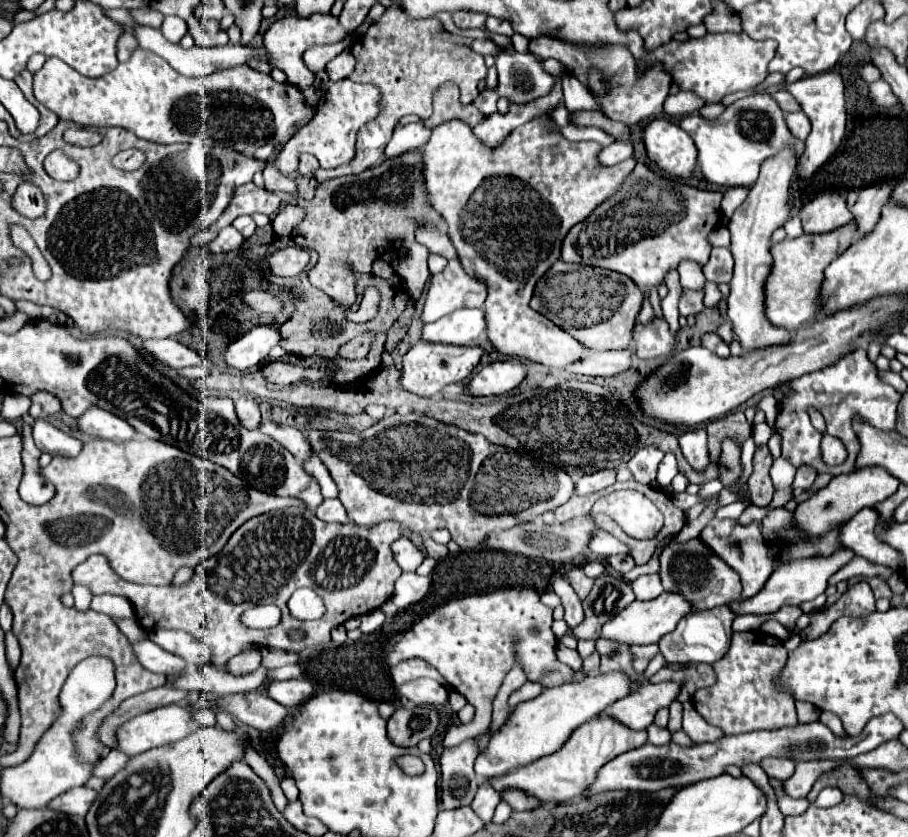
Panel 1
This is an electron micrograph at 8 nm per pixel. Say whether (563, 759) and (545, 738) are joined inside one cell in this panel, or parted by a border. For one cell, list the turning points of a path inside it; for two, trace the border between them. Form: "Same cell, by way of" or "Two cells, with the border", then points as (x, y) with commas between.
Two cells, with the border (519, 768), (534, 762), (538, 758), (549, 756), (560, 750), (568, 741), (568, 738), (570, 738), (572, 732), (578, 726), (584, 725), (584, 722)

